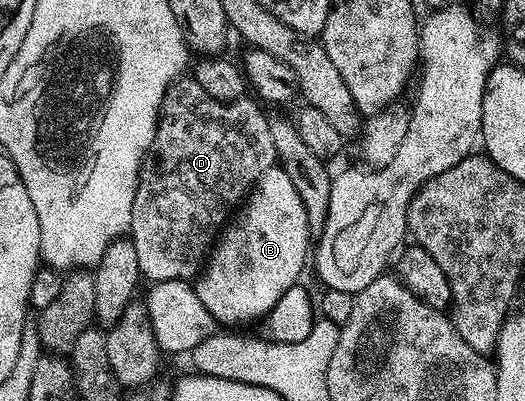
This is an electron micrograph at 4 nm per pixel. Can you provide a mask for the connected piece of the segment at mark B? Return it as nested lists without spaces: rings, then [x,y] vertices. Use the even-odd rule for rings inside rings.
[[[275,165],[261,175],[247,202],[220,232],[203,274],[196,280],[198,297],[218,324],[256,324],[301,279],[310,251],[311,236],[303,201],[299,201],[291,177]]]

